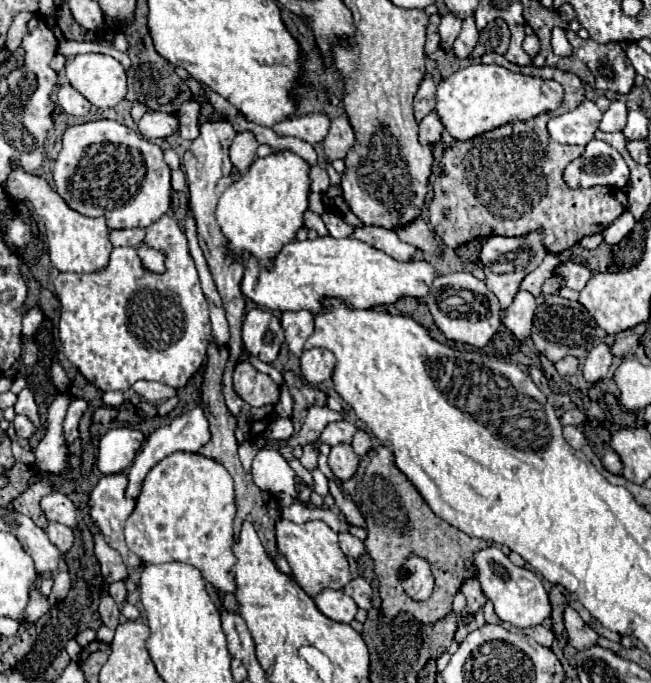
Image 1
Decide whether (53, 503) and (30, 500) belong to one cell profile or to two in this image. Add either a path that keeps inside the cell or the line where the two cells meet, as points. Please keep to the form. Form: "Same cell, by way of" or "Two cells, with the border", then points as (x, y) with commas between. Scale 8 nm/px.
Two cells, with the border (49, 521), (46, 518), (44, 511), (42, 510), (40, 502), (44, 496), (51, 494), (54, 488)

